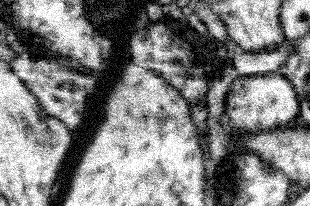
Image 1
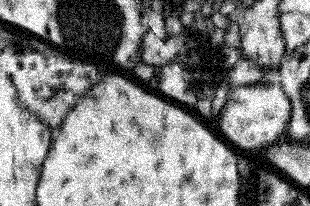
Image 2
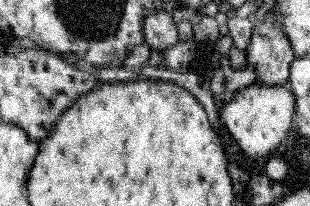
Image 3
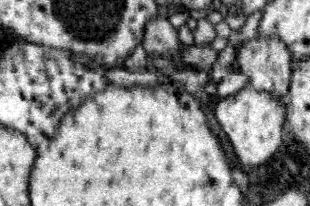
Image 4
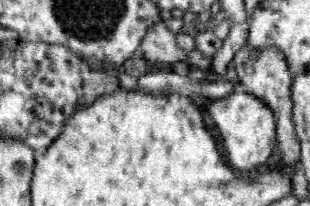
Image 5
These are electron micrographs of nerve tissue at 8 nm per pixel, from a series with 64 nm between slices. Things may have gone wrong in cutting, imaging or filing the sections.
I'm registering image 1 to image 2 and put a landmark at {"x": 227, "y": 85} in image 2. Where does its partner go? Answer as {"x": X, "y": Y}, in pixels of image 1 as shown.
{"x": 223, "y": 78}

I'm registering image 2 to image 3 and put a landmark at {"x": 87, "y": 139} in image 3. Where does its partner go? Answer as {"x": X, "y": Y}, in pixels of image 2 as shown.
{"x": 97, "y": 139}

